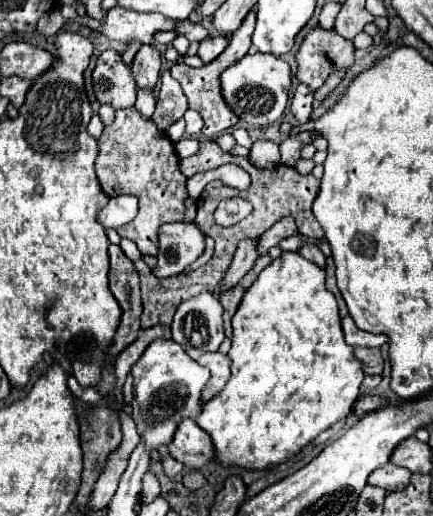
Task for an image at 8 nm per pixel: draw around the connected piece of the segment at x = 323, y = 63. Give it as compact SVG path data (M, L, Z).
M315 25L301 41L297 51L297 81L317 91L331 73L347 69L355 61L355 47L351 39L341 37L335 29Z

